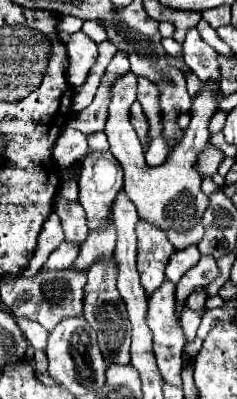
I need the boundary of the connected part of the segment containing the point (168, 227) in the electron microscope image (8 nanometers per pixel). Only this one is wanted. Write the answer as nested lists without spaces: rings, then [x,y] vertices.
[[[127,72],[123,78],[119,78],[113,84],[111,90],[113,90],[113,98],[109,104],[109,118],[107,118],[105,134],[111,144],[111,154],[119,160],[119,164],[123,166],[123,172],[125,172],[123,190],[127,192],[131,202],[137,206],[139,218],[165,230],[167,240],[175,246],[175,250],[181,250],[183,246],[199,244],[203,238],[203,232],[205,232],[201,226],[201,218],[203,218],[203,210],[207,210],[207,196],[201,190],[201,176],[195,170],[195,158],[211,136],[209,120],[215,114],[215,82],[203,84],[203,92],[193,98],[193,106],[191,106],[193,116],[191,116],[189,128],[185,130],[183,142],[179,142],[175,146],[175,150],[171,152],[171,156],[165,160],[165,162],[173,162],[173,178],[171,178],[171,168],[167,168],[165,164],[155,166],[155,168],[147,166],[145,156],[141,152],[141,142],[131,126],[129,108],[135,102],[135,92],[137,92],[135,74]]]

